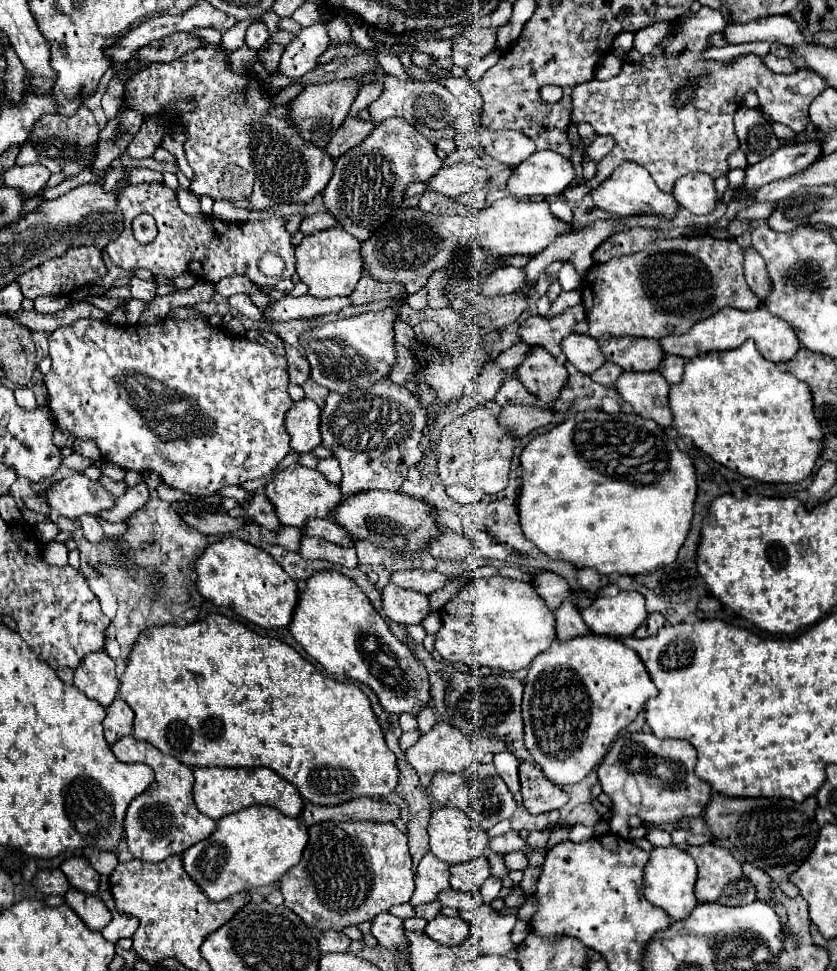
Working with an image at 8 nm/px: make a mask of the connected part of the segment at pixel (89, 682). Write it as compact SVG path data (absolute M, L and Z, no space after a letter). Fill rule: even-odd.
M93 652L75 670L75 686L101 706L109 706L117 696L115 662L105 652Z

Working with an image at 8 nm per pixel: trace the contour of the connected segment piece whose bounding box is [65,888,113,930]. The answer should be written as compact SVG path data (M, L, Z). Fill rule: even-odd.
M71 888L71 892L67 892L65 900L79 914L79 918L87 924L89 930L103 930L105 924L111 922L111 918L113 918L111 912L105 908L103 900L93 894L77 892Z

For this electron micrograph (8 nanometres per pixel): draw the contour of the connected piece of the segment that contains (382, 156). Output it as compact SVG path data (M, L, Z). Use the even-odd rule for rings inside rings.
M387 118L361 146L351 148L351 152L345 152L343 158L335 162L333 178L323 192L323 204L343 230L353 234L359 242L369 240L377 228L383 228L387 210L401 206L407 186L413 182L429 182L435 172L439 172L441 164L435 146L411 124L399 118Z

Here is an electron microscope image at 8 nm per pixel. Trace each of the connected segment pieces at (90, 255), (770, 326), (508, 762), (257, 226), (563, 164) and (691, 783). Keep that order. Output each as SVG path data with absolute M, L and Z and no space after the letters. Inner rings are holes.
M75 246L69 248L63 256L45 260L43 264L37 268L31 268L29 272L17 276L17 284L23 292L25 298L37 298L37 296L69 296L71 292L83 288L83 286L91 286L91 284L99 284L99 280L107 274L107 266L103 262L101 250L93 248L93 246Z
M723 308L715 316L695 324L695 328L691 328L687 334L667 336L667 338L661 338L659 342L663 344L663 350L667 354L677 354L677 356L683 356L689 360L689 358L695 358L695 356L701 356L707 352L723 352L723 350L739 348L749 338L755 340L755 346L759 348L759 352L771 362L787 362L801 348L801 342L799 342L795 330L785 320L781 320L779 316L771 314L765 308L757 308L753 312L743 312L737 308Z
M501 752L501 754L495 754L495 762L493 764L495 764L499 776L503 778L503 782L507 784L507 788L511 790L511 794L517 794L521 790L517 758L513 754L509 754L509 752Z
M133 184L133 186L127 186L123 190L123 196L119 198L119 208L125 216L125 230L119 234L119 238L115 242L111 242L105 252L109 254L109 258L125 268L125 270L137 270L137 268L147 268L151 270L155 276L163 276L166 279L177 278L181 276L183 272L193 272L197 278L203 278L207 282L213 282L217 284L221 278L225 276L231 276L231 274L245 274L249 276L255 284L259 286L271 286L271 284L277 284L281 280L287 280L295 274L295 256L293 256L293 246L291 246L291 236L287 234L285 230L285 220L279 216L279 214L271 214L269 218L261 220L261 222L243 222L243 224L227 224L227 222L221 222L217 218L211 218L211 216L201 216L201 218L193 218L189 214L185 214L179 204L177 204L177 198L173 194L173 190L165 184ZM139 214L151 214L157 222L157 228L159 228L159 234L153 242L149 244L139 244L135 242L133 238L133 230L131 230L131 222L139 216ZM265 252L271 252L271 254L277 254L283 262L285 262L285 268L279 276L265 276L261 270L259 270L259 260Z
M543 150L543 152L533 152L525 162L521 162L515 168L515 172L511 174L511 178L507 182L507 188L515 198L529 198L535 194L559 196L571 186L573 178L575 178L575 168L569 158L565 158L557 152L551 152L551 150Z
M623 732L611 746L603 764L599 764L597 774L603 792L611 796L611 832L627 836L625 824L629 816L639 816L643 824L679 824L687 818L703 816L711 786L695 776L697 750L687 740L661 740L647 732Z

